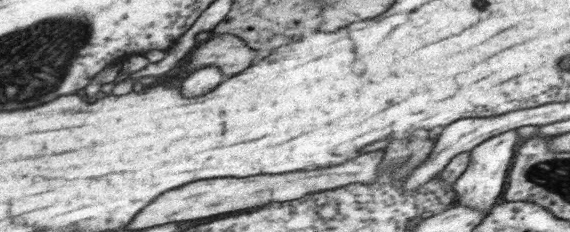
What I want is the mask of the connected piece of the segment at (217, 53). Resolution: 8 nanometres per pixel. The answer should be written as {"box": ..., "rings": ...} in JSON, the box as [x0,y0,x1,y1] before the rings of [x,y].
{"box":[186,34,256,76],"rings":[[[224,34],[224,35],[215,35],[214,38],[210,39],[208,42],[199,44],[196,49],[192,52],[192,60],[190,60],[190,66],[186,68],[186,72],[196,72],[204,66],[220,66],[224,74],[228,76],[238,76],[242,74],[244,70],[248,70],[254,60],[256,60],[256,50],[252,50],[248,46],[248,41],[240,36],[234,34]]]}

